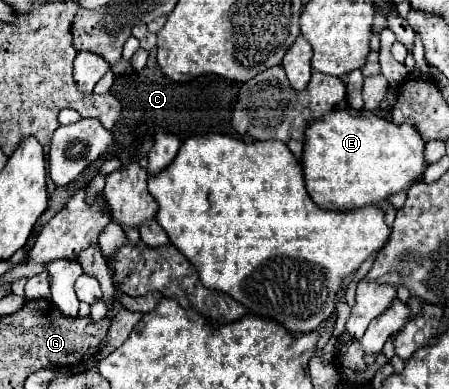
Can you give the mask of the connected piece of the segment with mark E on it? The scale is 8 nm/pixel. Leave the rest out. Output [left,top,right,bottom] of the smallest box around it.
[300,109,428,211]

